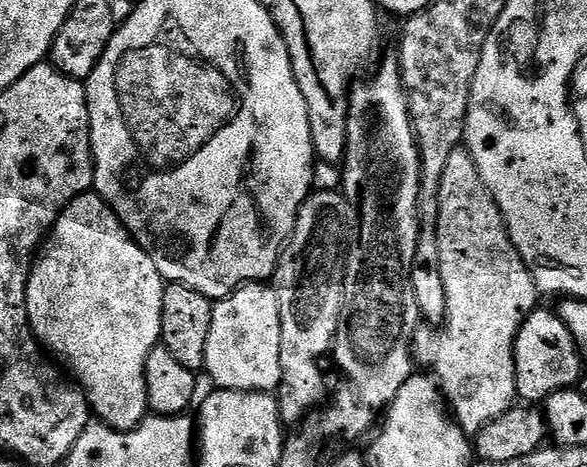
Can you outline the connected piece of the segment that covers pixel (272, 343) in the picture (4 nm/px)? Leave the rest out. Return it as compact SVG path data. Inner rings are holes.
M249 282L212 305L213 324L205 344L205 374L220 390L278 391L281 384L281 308L275 287Z

